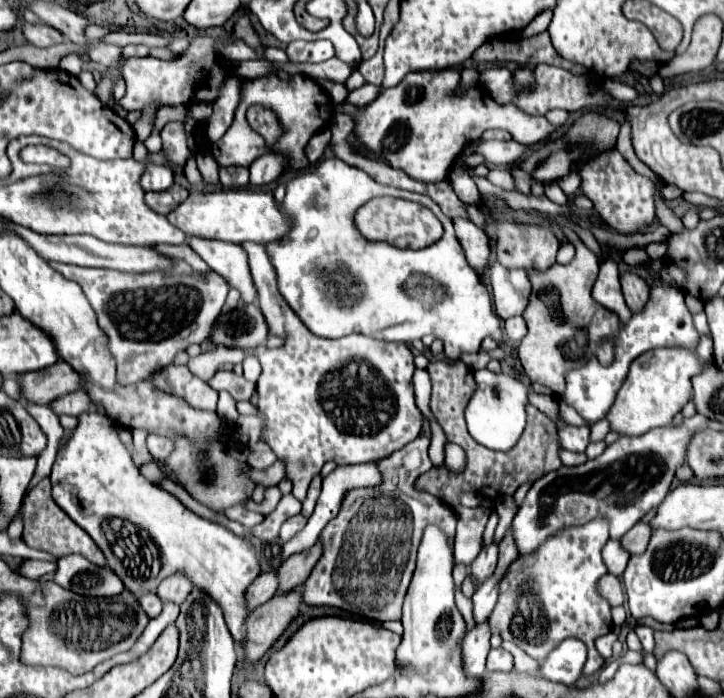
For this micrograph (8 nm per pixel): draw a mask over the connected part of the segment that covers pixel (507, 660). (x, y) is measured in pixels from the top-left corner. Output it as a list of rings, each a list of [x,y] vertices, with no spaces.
[[[491,649],[487,657],[487,671],[513,671],[513,655],[505,649]]]

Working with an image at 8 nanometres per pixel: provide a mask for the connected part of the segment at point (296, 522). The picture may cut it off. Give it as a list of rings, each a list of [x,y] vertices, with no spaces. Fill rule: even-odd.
[[[295,515],[295,517],[287,519],[287,521],[283,523],[283,527],[281,527],[281,535],[279,535],[281,543],[287,543],[289,539],[293,539],[305,525],[307,525],[307,519],[305,519],[303,515]]]

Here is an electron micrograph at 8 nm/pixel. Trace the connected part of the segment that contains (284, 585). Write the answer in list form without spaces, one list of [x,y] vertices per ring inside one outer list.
[[[317,541],[311,549],[303,551],[303,553],[295,553],[289,559],[285,559],[283,565],[277,571],[279,589],[281,591],[291,591],[293,587],[305,583],[309,573],[313,571],[317,561],[321,559],[321,553],[323,553],[323,547],[321,547],[321,541]]]

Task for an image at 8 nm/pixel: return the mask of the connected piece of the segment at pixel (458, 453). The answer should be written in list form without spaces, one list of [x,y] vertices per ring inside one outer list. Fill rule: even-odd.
[[[453,443],[445,445],[445,465],[455,473],[459,473],[465,467],[465,453],[459,445]]]

